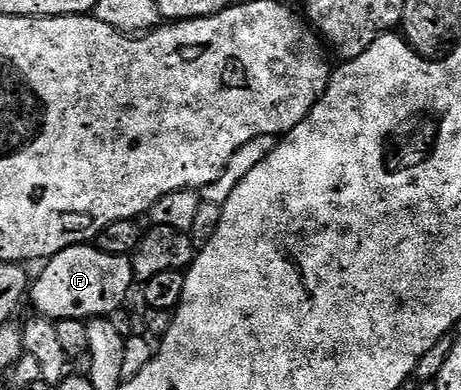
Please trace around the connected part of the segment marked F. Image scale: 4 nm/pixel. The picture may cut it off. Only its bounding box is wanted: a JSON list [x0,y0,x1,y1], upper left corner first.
[28,243,130,323]

